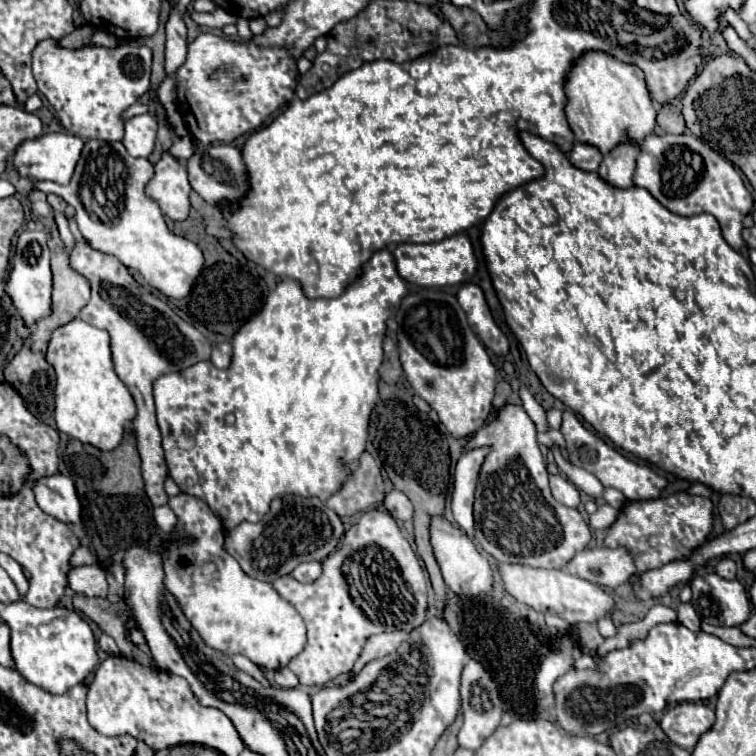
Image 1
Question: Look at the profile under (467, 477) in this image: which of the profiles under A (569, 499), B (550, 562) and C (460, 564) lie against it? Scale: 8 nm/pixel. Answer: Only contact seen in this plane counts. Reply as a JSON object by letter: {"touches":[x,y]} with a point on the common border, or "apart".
{"A":"apart","B":{"touches":[476,484]},"C":{"touches":[462,529]}}

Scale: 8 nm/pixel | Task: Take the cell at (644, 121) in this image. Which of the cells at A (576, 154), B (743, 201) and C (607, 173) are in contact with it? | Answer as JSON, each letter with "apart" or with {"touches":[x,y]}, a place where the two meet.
{"A":{"touches":[590,144]},"B":{"touches":[646,135]},"C":{"touches":[620,143]}}

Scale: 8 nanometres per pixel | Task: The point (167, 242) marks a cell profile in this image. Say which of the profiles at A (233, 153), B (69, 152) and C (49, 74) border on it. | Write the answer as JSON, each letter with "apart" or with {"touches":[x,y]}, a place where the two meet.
{"A":"apart","B":{"touches":[71,176]},"C":{"touches":[103,139]}}

